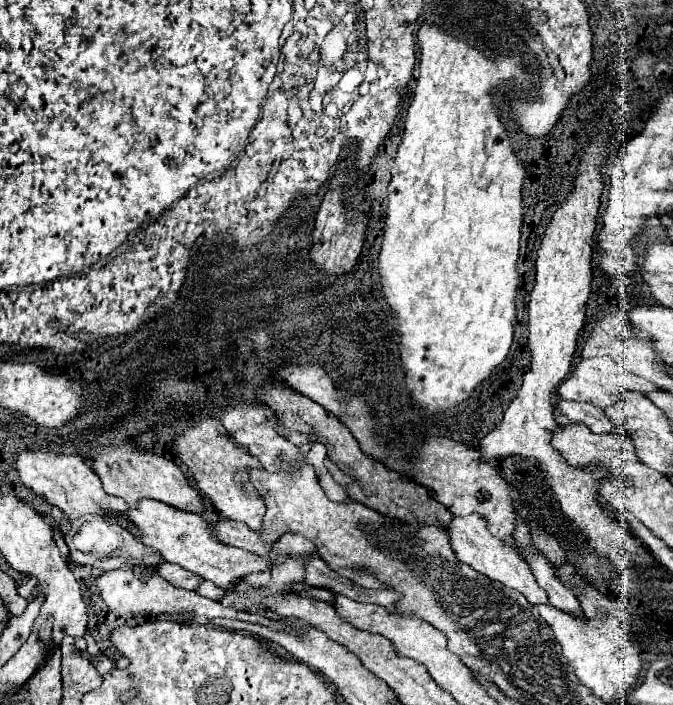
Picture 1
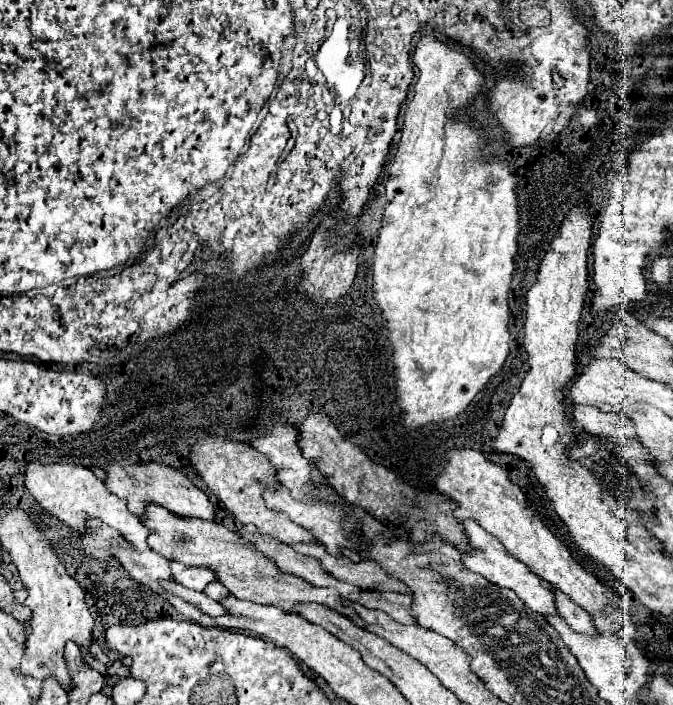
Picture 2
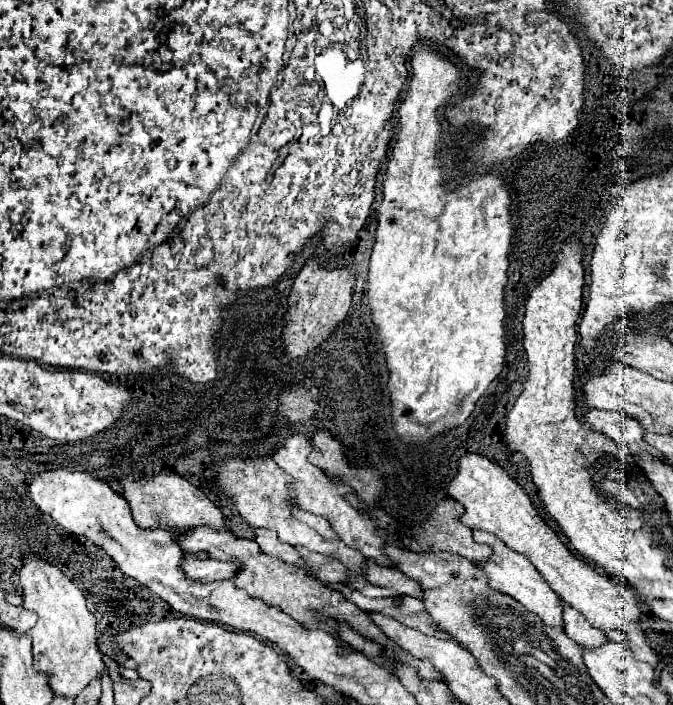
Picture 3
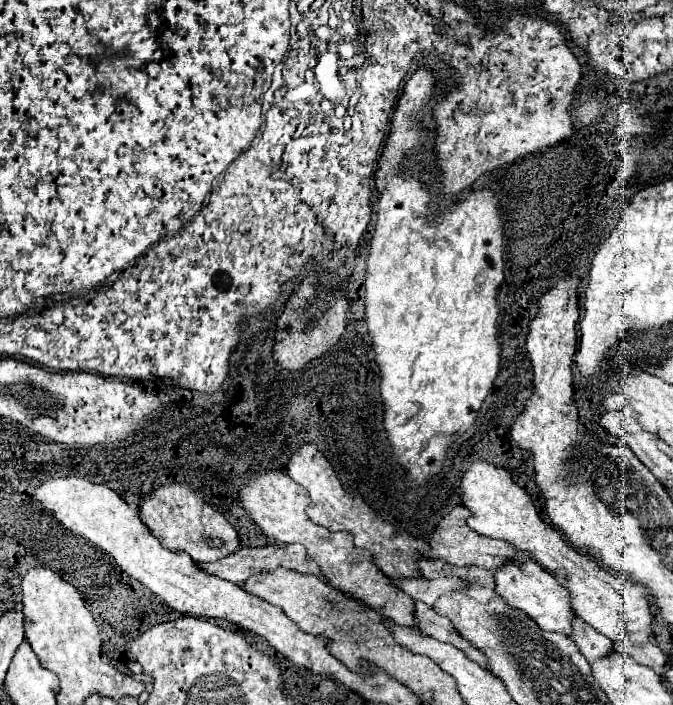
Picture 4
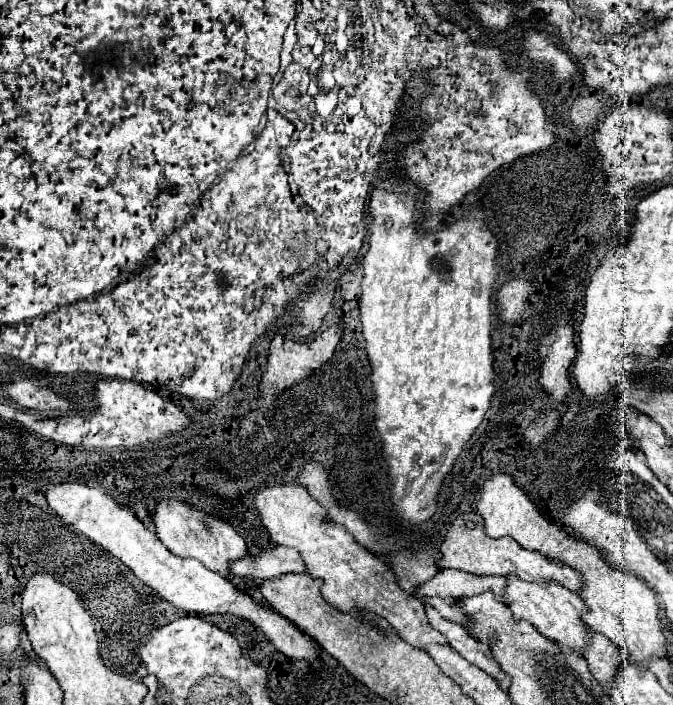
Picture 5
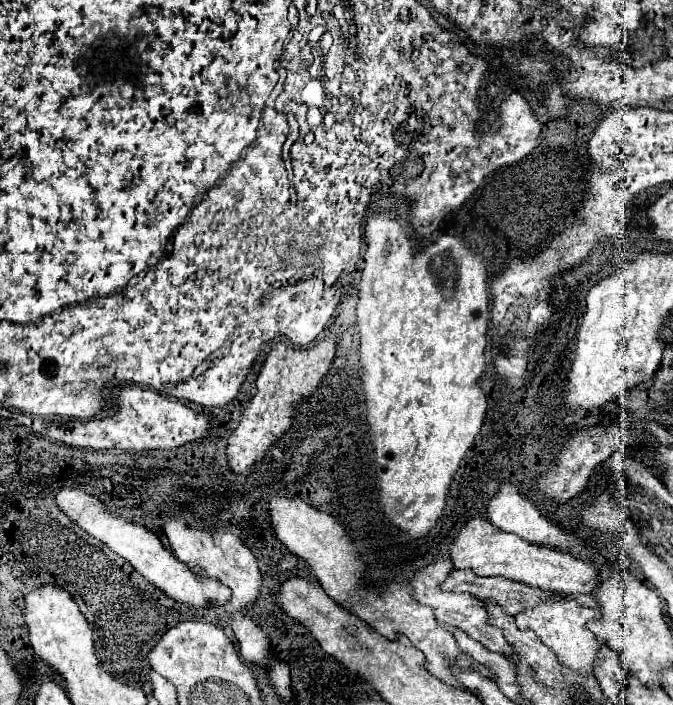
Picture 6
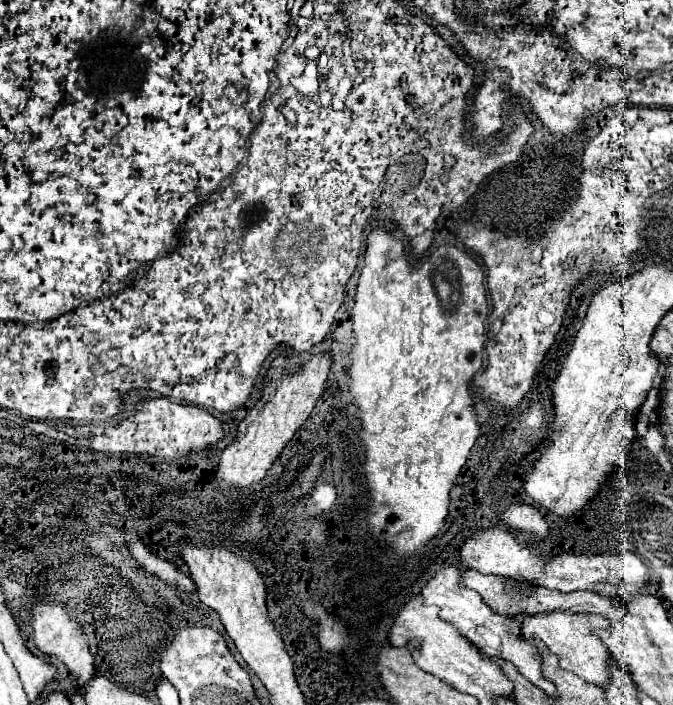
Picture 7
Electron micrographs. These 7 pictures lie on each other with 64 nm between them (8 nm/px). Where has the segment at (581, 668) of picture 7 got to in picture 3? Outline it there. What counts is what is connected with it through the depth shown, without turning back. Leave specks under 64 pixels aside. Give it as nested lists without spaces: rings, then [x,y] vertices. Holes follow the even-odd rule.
[[[472,530],[476,540],[480,540],[480,544],[492,544],[492,560],[488,560],[488,564],[476,564],[486,576],[488,576],[488,584],[500,592],[510,594],[512,598],[516,598],[526,610],[538,614],[544,624],[552,626],[552,628],[562,628],[564,620],[562,620],[562,606],[560,606],[560,596],[546,584],[546,580],[534,570],[534,566],[520,556],[518,552],[510,550],[502,540],[498,540],[496,536],[488,534],[488,532],[480,532],[480,530]]]

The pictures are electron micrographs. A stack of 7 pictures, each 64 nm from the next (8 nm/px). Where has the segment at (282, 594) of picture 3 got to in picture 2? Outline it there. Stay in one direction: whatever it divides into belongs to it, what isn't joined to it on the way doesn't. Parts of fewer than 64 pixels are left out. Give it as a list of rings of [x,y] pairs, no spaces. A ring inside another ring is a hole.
[[[148,504],[142,516],[142,524],[152,532],[148,536],[148,546],[162,556],[168,556],[172,562],[182,562],[186,566],[204,566],[212,568],[216,572],[216,580],[228,588],[230,594],[234,594],[240,600],[260,602],[260,604],[272,604],[278,606],[284,612],[292,610],[292,604],[296,602],[318,602],[328,608],[334,608],[336,612],[348,616],[358,626],[364,626],[364,622],[358,618],[358,614],[352,608],[342,606],[342,596],[334,588],[316,588],[308,584],[306,580],[284,574],[276,568],[276,564],[270,558],[264,558],[260,552],[252,550],[252,546],[238,538],[232,530],[224,528],[218,522],[212,520],[184,520],[182,516],[172,516],[166,508],[160,508],[158,504]]]

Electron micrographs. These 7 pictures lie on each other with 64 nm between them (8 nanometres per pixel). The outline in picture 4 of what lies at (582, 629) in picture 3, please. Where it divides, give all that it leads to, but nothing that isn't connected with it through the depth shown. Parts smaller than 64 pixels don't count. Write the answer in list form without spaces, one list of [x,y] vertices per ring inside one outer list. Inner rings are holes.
[[[572,616],[572,640],[576,642],[578,650],[586,656],[588,662],[612,652],[612,642],[578,616]]]

